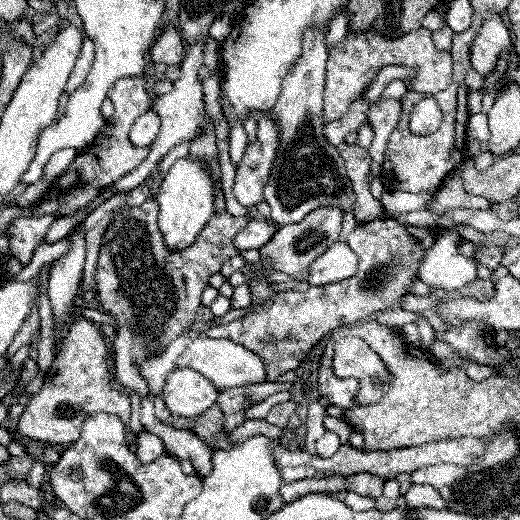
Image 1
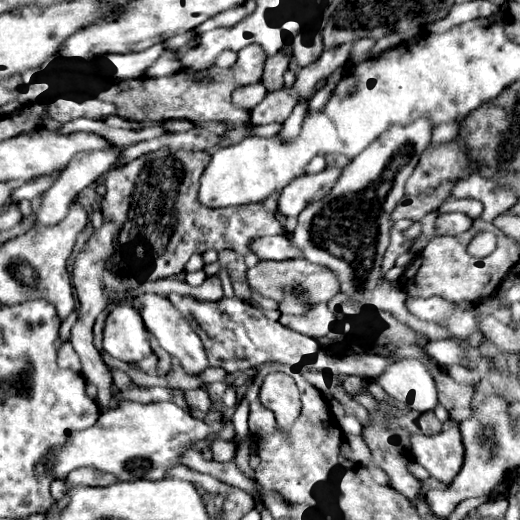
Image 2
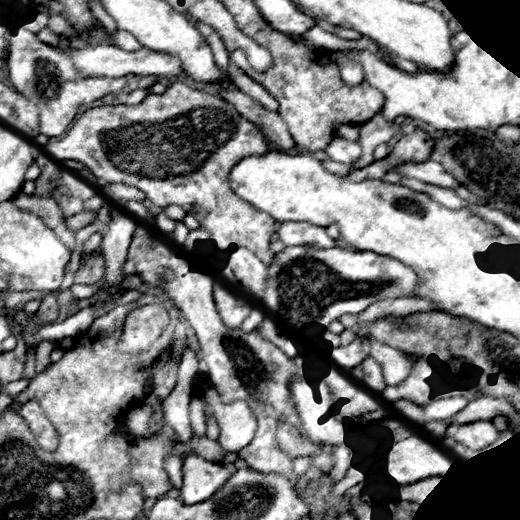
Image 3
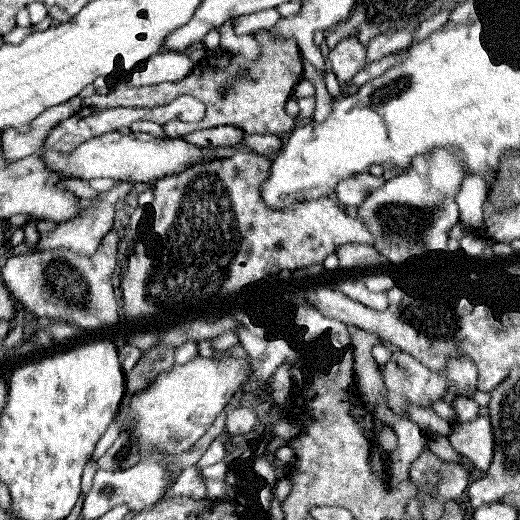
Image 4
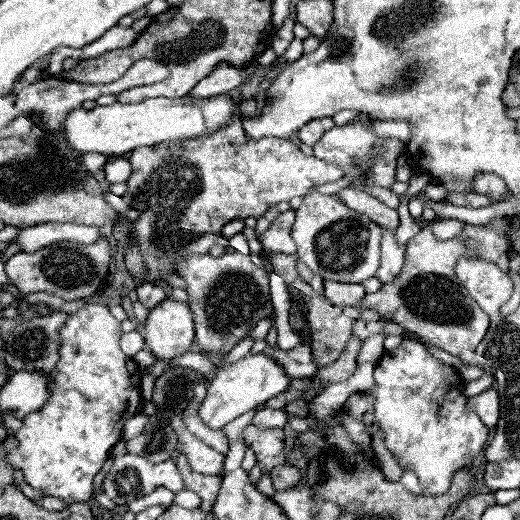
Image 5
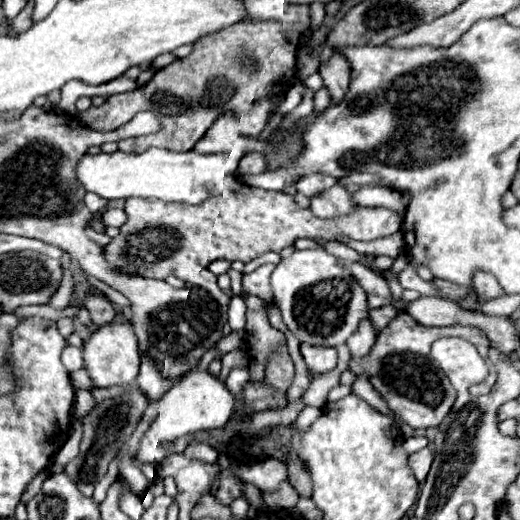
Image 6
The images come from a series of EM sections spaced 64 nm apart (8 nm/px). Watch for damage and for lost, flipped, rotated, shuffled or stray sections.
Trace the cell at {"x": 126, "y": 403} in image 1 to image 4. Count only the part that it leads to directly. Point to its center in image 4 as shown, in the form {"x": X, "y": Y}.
{"x": 60, "y": 283}

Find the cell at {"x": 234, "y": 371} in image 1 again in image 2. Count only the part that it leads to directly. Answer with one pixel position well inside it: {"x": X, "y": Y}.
{"x": 171, "y": 329}

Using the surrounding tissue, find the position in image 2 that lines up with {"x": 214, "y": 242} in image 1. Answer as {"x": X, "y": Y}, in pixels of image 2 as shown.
{"x": 228, "y": 224}

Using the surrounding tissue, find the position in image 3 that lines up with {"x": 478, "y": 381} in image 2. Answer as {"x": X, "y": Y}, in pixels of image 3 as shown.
{"x": 282, "y": 466}

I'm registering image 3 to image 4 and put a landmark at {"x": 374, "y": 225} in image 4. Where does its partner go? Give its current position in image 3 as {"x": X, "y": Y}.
{"x": 287, "y": 263}

